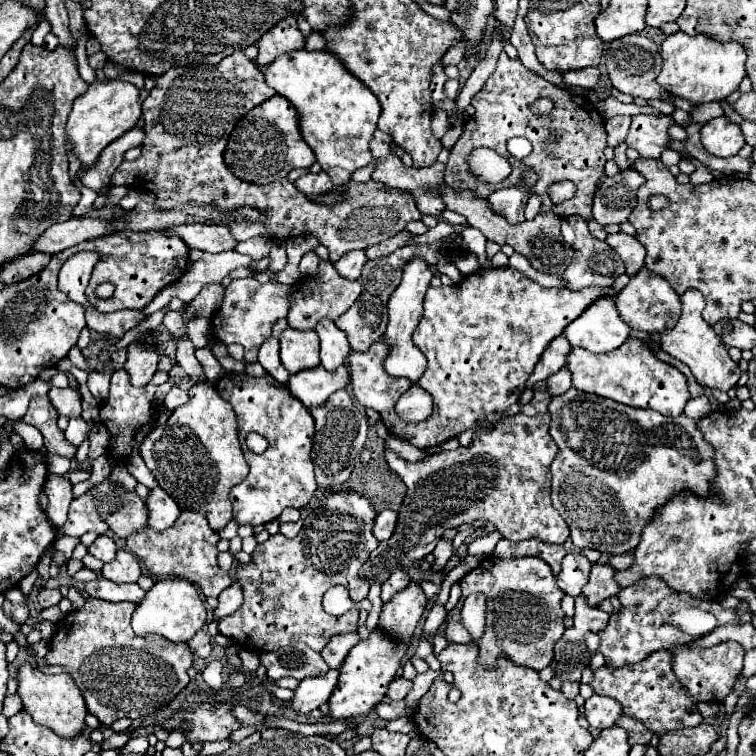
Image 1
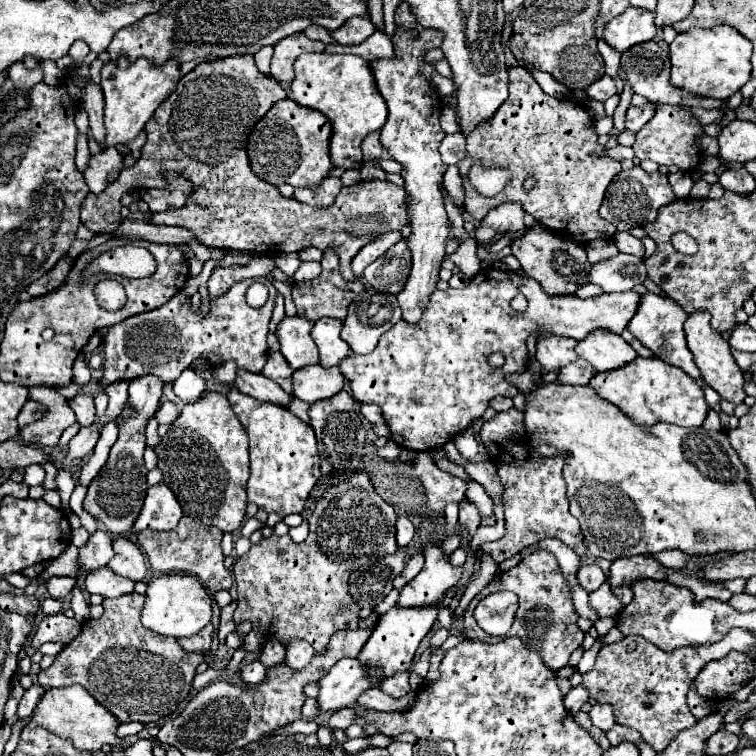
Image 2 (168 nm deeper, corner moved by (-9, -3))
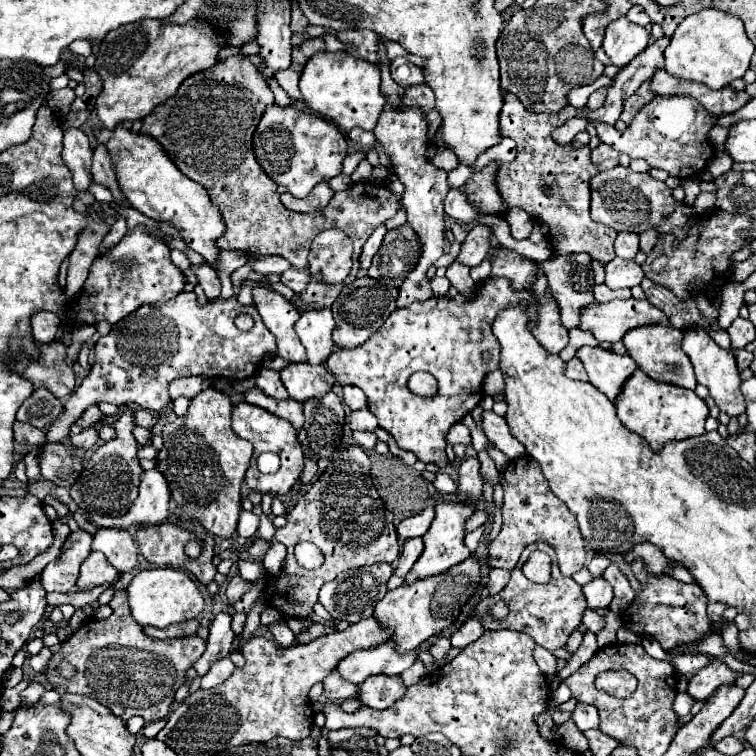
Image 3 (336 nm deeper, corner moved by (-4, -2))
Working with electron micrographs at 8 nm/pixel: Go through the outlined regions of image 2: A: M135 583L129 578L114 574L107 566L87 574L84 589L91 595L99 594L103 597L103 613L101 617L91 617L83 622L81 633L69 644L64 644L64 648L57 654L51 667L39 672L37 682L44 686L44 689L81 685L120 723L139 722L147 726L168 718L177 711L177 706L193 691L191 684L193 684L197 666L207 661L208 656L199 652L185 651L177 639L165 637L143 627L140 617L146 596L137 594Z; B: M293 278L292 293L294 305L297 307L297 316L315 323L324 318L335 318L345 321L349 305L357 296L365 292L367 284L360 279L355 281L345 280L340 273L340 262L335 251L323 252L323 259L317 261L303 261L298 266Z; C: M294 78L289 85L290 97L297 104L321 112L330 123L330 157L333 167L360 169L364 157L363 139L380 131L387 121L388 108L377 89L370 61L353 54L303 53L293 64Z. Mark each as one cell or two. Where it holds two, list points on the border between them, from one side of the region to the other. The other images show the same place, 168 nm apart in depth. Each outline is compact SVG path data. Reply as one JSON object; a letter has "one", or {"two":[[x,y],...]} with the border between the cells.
{"A":{"two":[[135,592],[125,593],[117,597],[105,597],[103,599]]},"B":{"two":[[320,262],[321,271],[314,278],[294,281]]},"C":"one"}

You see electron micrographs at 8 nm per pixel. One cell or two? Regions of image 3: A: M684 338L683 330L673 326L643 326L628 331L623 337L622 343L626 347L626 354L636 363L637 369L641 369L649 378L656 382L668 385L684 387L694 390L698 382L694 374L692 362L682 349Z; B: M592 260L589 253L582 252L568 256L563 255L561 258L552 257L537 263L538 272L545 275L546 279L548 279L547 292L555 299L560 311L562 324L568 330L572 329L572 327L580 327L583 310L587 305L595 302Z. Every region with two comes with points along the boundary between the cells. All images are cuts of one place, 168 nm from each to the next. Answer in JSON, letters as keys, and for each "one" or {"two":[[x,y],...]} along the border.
{"A":"one","B":"one"}

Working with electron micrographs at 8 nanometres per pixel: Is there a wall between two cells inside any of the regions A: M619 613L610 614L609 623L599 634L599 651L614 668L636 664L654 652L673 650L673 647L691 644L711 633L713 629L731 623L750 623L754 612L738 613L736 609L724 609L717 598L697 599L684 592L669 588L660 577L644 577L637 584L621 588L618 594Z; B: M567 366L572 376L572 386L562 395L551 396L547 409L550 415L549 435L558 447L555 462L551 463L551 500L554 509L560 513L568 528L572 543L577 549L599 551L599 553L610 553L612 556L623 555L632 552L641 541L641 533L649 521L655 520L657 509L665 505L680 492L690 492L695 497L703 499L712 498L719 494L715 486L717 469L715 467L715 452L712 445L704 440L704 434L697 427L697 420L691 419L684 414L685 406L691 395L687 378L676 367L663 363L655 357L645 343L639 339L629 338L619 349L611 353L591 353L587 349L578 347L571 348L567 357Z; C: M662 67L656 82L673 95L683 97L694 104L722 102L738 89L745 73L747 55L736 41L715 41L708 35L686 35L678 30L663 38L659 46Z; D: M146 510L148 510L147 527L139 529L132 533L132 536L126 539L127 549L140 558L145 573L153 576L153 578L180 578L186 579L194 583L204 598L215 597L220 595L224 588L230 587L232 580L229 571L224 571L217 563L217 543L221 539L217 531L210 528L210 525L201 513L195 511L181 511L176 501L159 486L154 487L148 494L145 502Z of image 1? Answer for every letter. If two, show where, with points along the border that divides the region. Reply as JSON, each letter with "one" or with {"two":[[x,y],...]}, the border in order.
{"A":"one","B":{"two":[[572,386],[630,406],[653,409],[665,415],[675,416],[680,413],[683,414]]},"C":"one","D":{"two":[[181,511],[174,522],[163,530],[159,531],[149,526],[147,527]]}}

